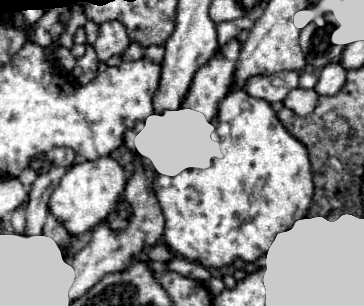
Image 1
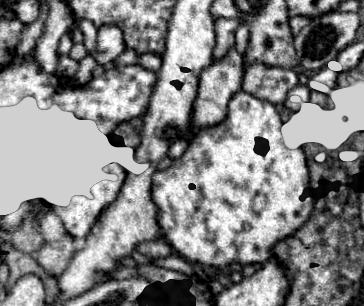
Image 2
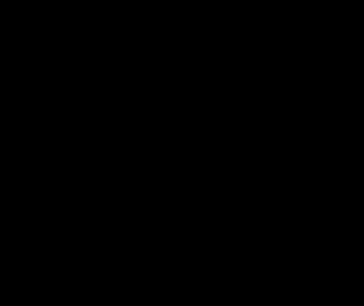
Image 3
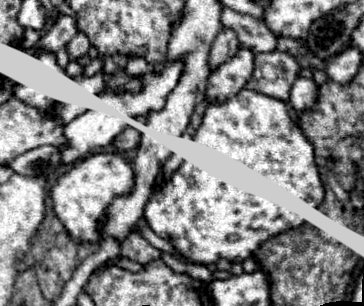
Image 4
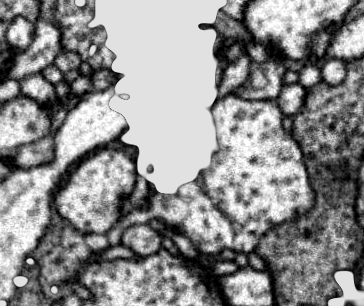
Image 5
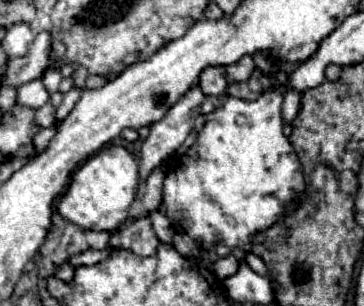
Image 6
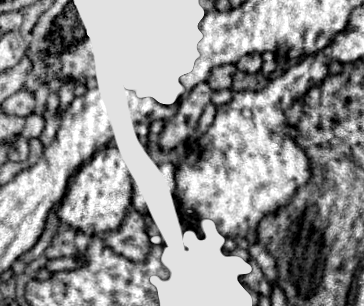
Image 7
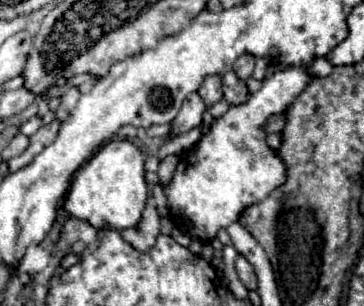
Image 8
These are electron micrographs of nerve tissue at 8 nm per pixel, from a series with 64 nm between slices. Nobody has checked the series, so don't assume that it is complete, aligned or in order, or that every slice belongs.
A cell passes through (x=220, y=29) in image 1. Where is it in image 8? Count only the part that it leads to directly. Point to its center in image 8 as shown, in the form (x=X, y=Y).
(x=211, y=91)

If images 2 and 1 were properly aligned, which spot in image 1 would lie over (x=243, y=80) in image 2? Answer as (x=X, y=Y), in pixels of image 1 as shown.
(x=242, y=80)

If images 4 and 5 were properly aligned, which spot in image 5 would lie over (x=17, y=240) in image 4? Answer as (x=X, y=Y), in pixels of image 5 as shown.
(x=21, y=236)

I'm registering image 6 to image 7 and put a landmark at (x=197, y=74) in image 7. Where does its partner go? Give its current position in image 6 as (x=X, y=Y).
(x=188, y=83)

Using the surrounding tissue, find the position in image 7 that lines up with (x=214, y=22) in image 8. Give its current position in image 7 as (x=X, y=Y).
(x=222, y=19)

